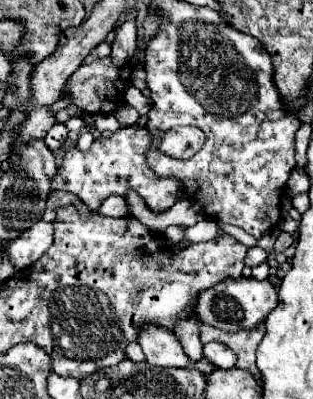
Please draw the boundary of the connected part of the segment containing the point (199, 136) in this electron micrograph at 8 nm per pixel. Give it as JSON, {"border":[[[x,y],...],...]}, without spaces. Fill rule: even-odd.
{"border":[[[175,126],[161,136],[157,150],[171,158],[187,160],[203,146],[203,142],[205,142],[205,134],[199,128]]]}

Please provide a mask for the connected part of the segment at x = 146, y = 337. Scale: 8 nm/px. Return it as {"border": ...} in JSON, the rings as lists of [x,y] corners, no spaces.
{"border":[[[141,324],[137,342],[143,348],[147,362],[151,366],[161,366],[161,368],[189,368],[193,366],[191,360],[183,354],[183,348],[175,340],[175,334],[167,330],[165,326],[159,324]]]}

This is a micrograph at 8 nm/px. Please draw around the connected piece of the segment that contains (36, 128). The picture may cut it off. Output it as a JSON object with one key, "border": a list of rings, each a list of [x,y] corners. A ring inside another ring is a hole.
{"border":[[[35,110],[35,114],[29,114],[25,126],[21,128],[21,140],[23,144],[31,144],[33,140],[43,140],[47,136],[47,130],[55,124],[55,116],[47,110]]]}

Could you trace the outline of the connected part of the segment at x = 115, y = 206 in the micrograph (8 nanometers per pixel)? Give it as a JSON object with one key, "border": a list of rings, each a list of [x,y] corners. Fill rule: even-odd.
{"border":[[[109,198],[107,204],[101,204],[99,212],[103,216],[111,216],[111,218],[125,218],[125,216],[129,216],[129,208],[127,208],[127,202],[123,198]]]}

